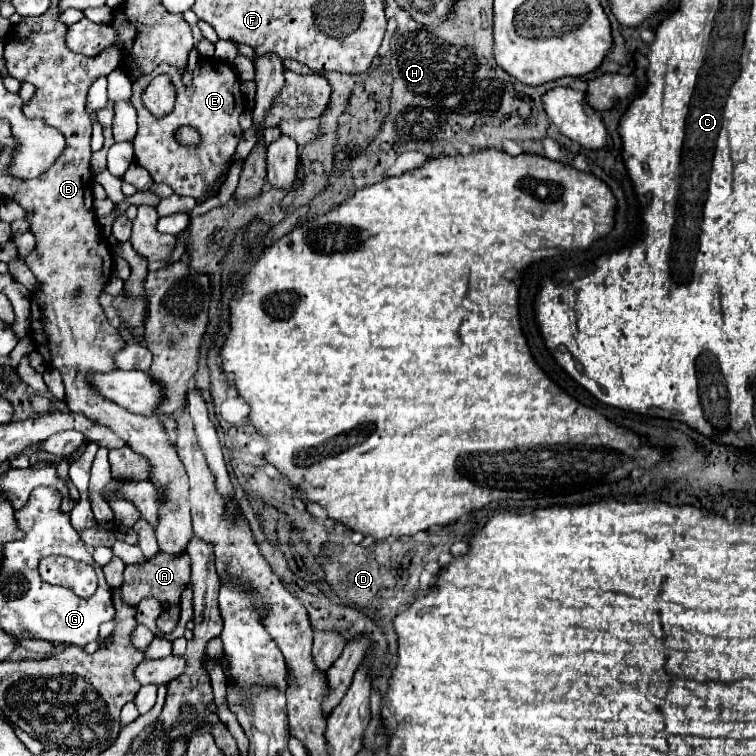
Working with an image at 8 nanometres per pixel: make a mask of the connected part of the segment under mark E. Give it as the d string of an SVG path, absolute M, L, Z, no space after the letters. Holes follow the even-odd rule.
M200 58L192 86L186 88L182 86L182 72L170 68L168 64L160 64L158 68L154 68L152 74L142 76L142 80L136 80L132 84L132 92L132 106L138 110L138 132L134 138L136 164L146 168L154 182L168 184L178 196L192 196L196 200L212 198L214 184L230 170L238 140L242 136L238 116L246 110L246 102L240 92L240 80L234 74L232 66L214 58ZM160 74L170 76L172 86L176 90L176 104L170 114L158 118L150 114L150 110L142 104L142 92ZM180 126L194 126L200 132L200 148L186 148L174 140L174 132Z

